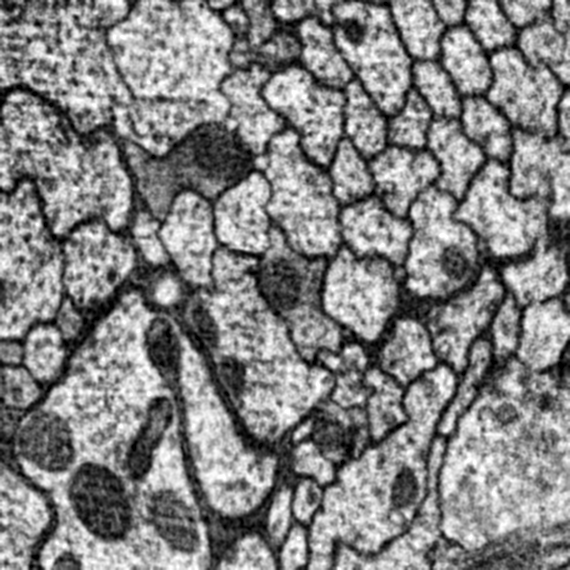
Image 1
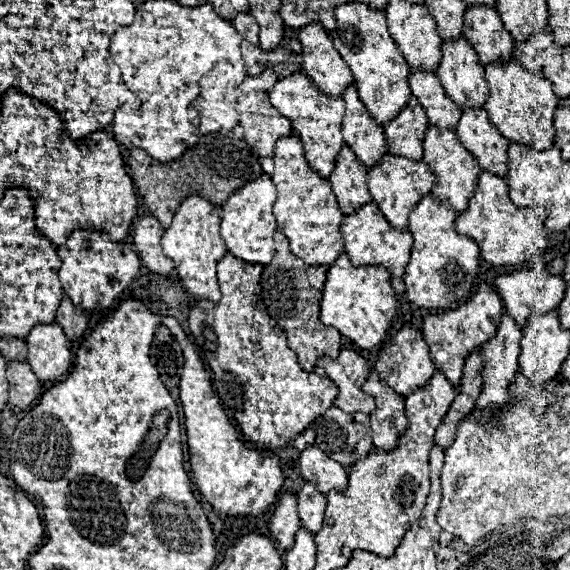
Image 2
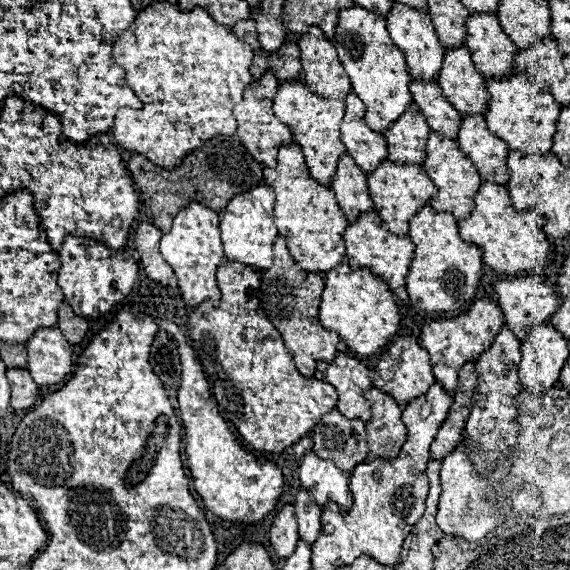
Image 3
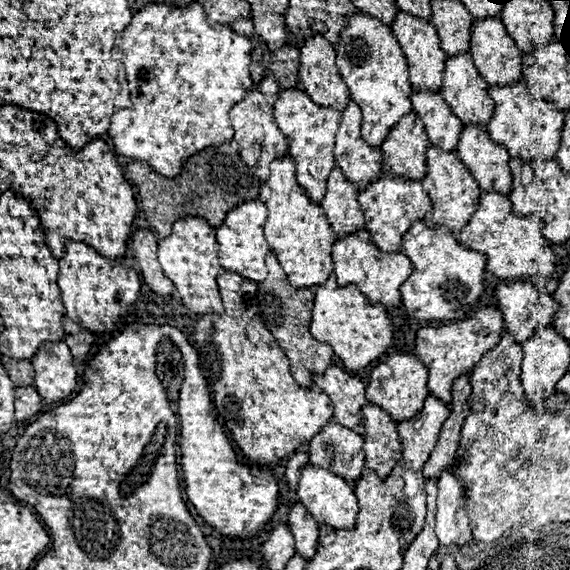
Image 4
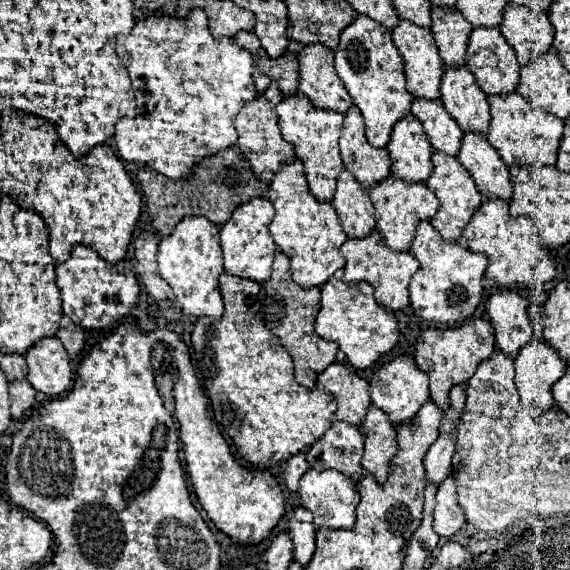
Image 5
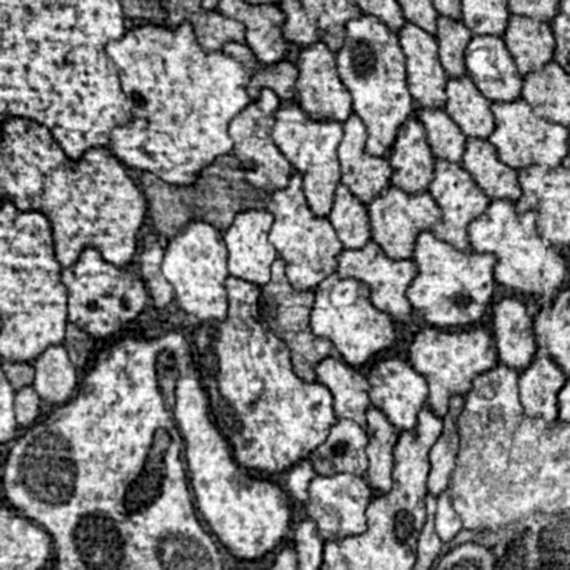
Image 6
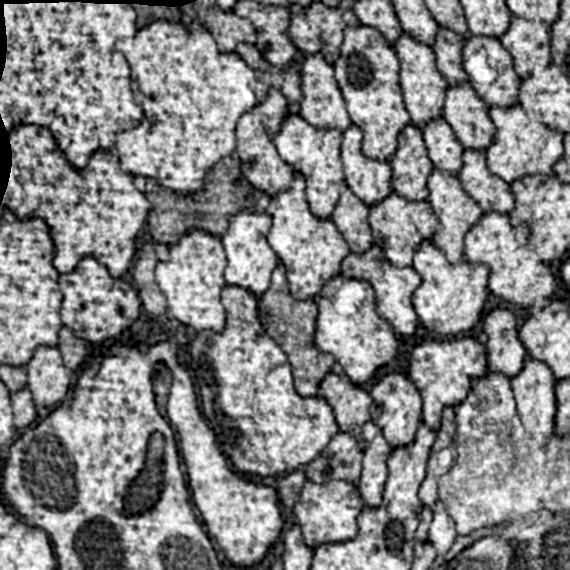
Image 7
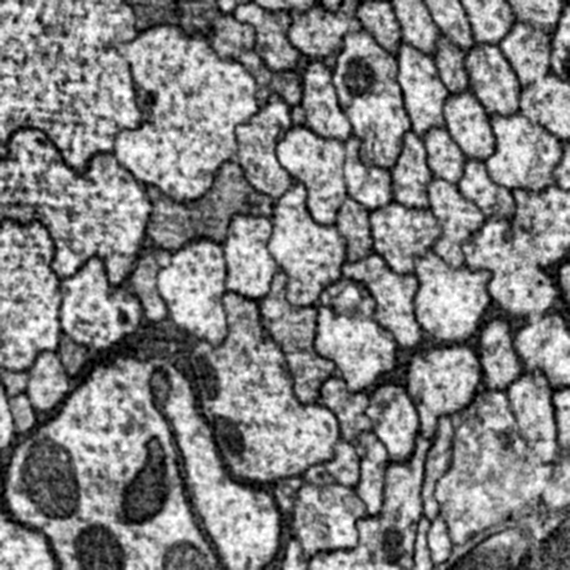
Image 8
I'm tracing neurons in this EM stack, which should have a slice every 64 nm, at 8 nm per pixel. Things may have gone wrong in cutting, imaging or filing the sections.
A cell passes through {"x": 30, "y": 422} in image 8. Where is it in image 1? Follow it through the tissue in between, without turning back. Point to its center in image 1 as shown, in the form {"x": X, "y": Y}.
{"x": 21, "y": 392}

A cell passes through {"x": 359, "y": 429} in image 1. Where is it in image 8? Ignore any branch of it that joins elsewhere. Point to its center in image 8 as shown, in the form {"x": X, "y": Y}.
{"x": 345, "y": 469}

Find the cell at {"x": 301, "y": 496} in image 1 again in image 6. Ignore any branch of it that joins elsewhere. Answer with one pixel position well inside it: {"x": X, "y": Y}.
{"x": 311, "y": 550}

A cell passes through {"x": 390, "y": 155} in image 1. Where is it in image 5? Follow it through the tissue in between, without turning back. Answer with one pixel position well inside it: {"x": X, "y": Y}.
{"x": 400, "y": 206}

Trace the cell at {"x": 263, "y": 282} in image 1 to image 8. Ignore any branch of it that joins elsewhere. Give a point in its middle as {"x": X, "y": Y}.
{"x": 294, "y": 328}

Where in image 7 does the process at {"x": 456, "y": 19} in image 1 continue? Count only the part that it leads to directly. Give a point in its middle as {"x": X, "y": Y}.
{"x": 449, "y": 46}

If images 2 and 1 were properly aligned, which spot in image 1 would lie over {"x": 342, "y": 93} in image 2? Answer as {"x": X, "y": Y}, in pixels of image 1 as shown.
{"x": 344, "y": 94}

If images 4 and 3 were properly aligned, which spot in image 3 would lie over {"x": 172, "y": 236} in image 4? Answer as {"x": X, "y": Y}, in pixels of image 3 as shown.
{"x": 174, "y": 231}

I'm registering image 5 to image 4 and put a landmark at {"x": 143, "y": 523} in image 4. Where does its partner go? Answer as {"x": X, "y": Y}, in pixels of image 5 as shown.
{"x": 150, "y": 521}

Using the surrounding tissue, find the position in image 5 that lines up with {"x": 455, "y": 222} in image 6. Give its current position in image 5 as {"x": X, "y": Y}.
{"x": 451, "y": 224}

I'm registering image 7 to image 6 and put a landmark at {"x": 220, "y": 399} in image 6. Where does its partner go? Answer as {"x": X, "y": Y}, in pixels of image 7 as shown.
{"x": 217, "y": 401}

